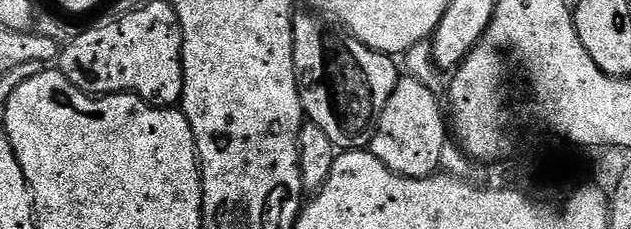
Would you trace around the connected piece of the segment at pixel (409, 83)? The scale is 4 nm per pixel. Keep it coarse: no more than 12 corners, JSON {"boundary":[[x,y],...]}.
{"boundary":[[399,76],[368,146],[401,177],[439,172],[448,119]]}

